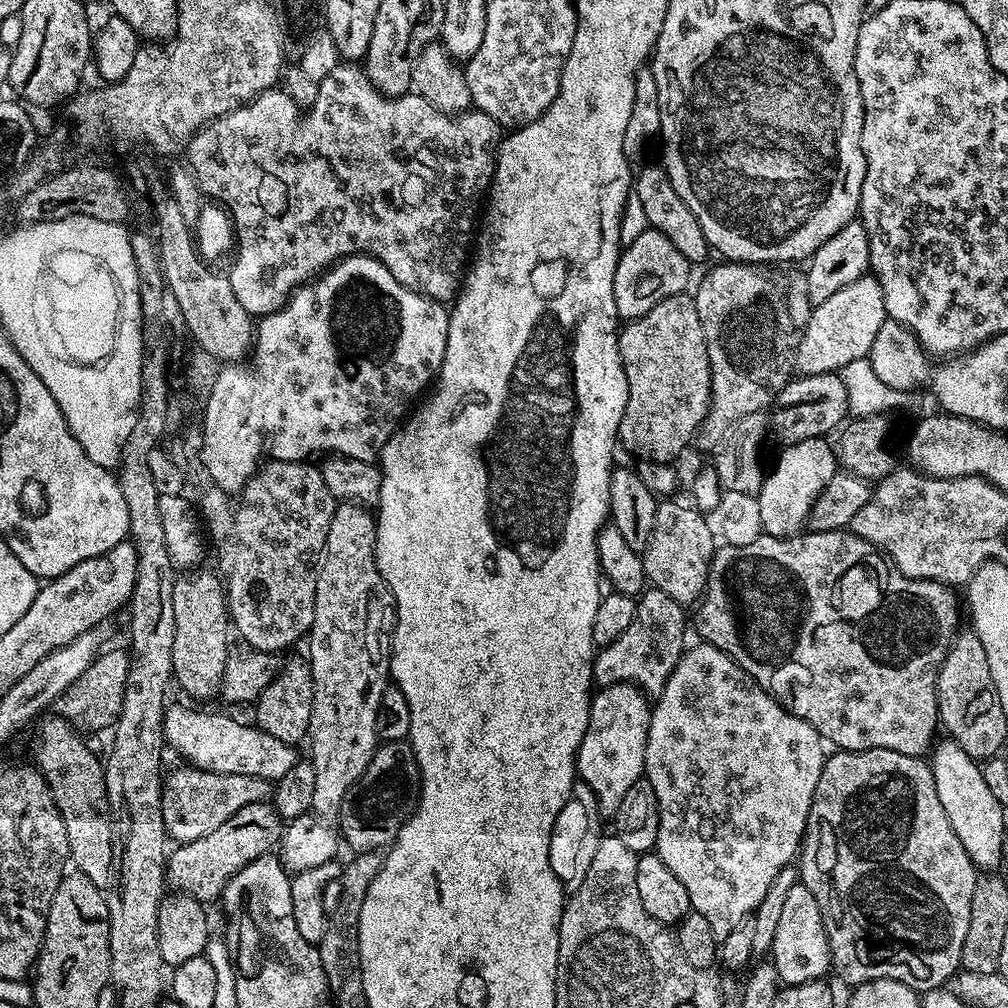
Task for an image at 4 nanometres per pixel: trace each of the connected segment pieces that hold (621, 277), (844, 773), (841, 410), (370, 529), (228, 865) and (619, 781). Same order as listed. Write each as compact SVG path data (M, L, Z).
M655 230L639 234L634 242L630 242L621 251L620 261L614 270L614 306L617 317L624 322L637 320L666 297L687 289L684 287L692 276L692 268L693 265L682 254L682 250L678 250L678 246L674 246L666 234Z
M871 748L861 752L836 750L825 759L818 786L808 815L808 825L798 853L798 880L818 898L818 910L822 910L822 922L826 926L828 945L832 955L832 968L848 986L865 984L871 980L893 980L910 986L918 993L929 992L931 988L945 987L961 971L962 942L966 942L966 930L970 930L970 897L974 895L974 882L978 869L973 864L966 846L954 834L942 802L938 802L938 790L934 786L932 765L919 756L898 754L898 750Z
M823 372L813 376L800 376L789 379L776 395L770 412L770 428L774 436L781 440L781 445L797 444L806 442L806 438L827 437L828 432L835 433L845 423L849 412L850 393L844 385L843 375Z
M344 502L337 507L335 514L330 522L328 537L324 543L322 559L318 565L318 575L316 577L316 605L314 606L314 622L312 630L306 637L308 652L306 659L312 666L312 685L314 686L314 702L312 703L312 713L310 714L310 726L308 727L308 736L312 740L312 755L310 761L314 768L314 796L311 811L319 816L325 822L332 822L339 817L342 798L354 786L354 782L364 771L370 762L373 752L378 747L376 738L376 727L374 718L378 714L378 698L382 698L382 690L389 687L390 684L390 664L386 659L386 644L380 641L380 631L384 628L384 600L380 597L380 588L382 592L382 577L380 571L376 568L376 522L373 513L367 507Z
M271 803L250 804L223 822L218 830L189 844L175 845L166 860L166 880L177 893L193 900L219 901L223 897L228 879L242 866L252 864L259 856L267 856L277 847L282 835L282 819Z
M612 684L593 695L586 734L576 751L576 775L596 795L601 813L615 817L626 790L644 776L650 700L634 684Z

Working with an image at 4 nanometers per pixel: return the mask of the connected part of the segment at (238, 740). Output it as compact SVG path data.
M169 703L164 710L162 736L167 747L169 744L178 755L185 756L191 767L218 774L244 774L278 781L298 761L297 749L248 724L239 724L234 717L223 716L220 712L199 712L184 704Z

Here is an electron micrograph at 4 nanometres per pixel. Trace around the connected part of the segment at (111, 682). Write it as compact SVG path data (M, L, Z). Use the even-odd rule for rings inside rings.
M120 648L101 651L92 665L57 697L54 703L55 715L61 716L84 734L100 734L103 728L111 729L124 705L124 689L129 685L129 671L130 656L125 649L124 652Z

